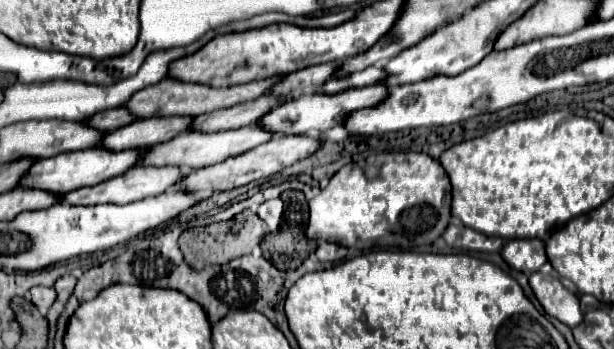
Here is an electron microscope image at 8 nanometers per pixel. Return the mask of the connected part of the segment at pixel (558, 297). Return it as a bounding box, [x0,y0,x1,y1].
[529,263,583,328]

